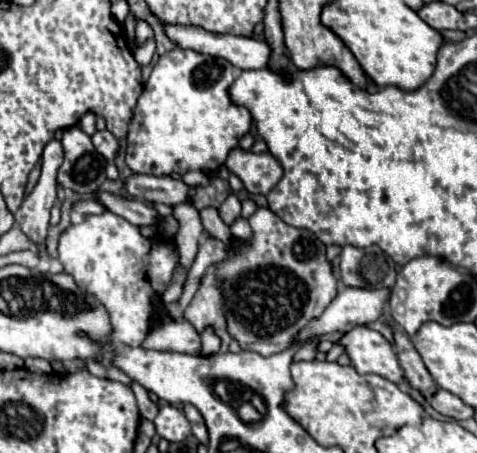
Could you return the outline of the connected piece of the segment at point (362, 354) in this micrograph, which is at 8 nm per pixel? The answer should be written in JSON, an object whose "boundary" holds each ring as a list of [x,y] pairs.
{"boundary":[[[364,325],[354,327],[354,331],[346,331],[340,337],[338,345],[344,347],[360,375],[374,373],[396,385],[404,383],[404,371],[398,363],[394,345],[388,343],[378,331]]]}

